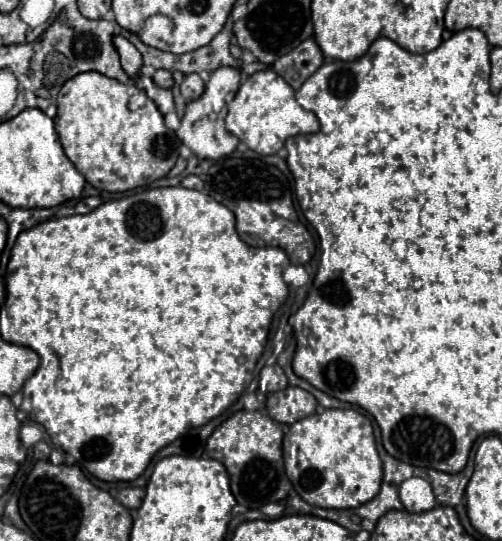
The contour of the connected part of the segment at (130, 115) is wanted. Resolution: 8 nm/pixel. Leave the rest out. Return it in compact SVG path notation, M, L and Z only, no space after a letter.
M96 71L80 73L62 85L56 97L56 105L58 115L54 117L54 123L66 157L76 165L76 169L80 169L86 181L100 191L124 193L136 187L144 187L168 175L168 171L178 159L180 141L176 139L174 131L164 125L164 117L154 105L154 101L148 99L148 95L134 83L120 83Z

